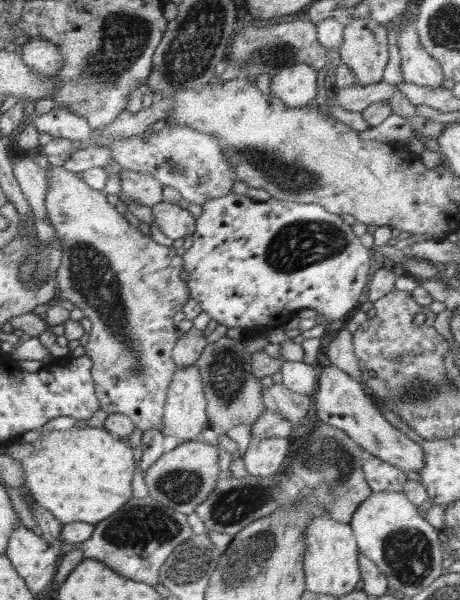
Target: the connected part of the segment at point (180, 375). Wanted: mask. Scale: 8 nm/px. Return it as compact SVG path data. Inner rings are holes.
M197 365L178 367L169 384L164 414L161 422L161 431L164 436L174 436L178 444L200 439L204 425L208 424L206 399L201 374Z

